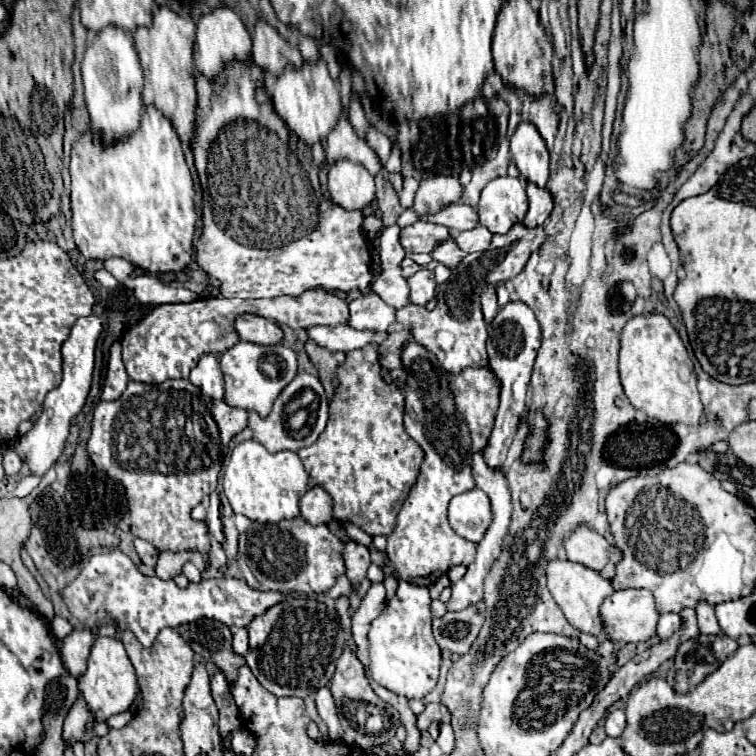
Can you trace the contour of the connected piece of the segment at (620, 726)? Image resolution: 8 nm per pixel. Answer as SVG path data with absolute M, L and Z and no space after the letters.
M613 710L607 714L605 718L605 732L607 736L621 736L621 732L625 730L625 710Z

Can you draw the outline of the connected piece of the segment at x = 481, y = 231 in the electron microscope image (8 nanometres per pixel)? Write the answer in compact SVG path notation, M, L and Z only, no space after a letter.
M481 226L467 230L467 232L459 232L455 236L455 240L457 240L457 244L463 252L483 252L483 250L489 248L491 238L493 238L493 234L487 228L481 228Z

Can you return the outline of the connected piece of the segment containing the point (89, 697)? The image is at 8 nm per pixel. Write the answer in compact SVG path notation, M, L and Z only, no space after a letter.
M99 636L95 640L95 644L91 648L87 670L79 680L79 690L83 692L83 698L89 706L89 710L97 716L97 720L107 720L113 714L129 710L139 688L137 688L135 670L133 670L131 662L127 658L127 652L119 640L105 638L105 636Z

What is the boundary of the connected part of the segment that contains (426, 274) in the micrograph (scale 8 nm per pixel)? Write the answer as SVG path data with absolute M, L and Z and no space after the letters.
M421 268L419 272L415 272L411 278L409 278L409 288L411 288L411 302L413 304L419 304L419 306L425 306L433 296L435 296L435 276L431 270L427 268Z

